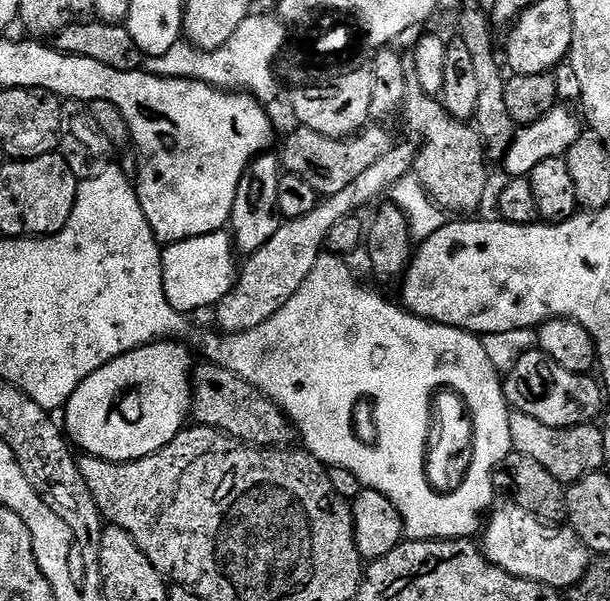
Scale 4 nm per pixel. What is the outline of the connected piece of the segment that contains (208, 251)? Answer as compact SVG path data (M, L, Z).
M228 230L191 237L187 241L170 243L161 252L163 289L175 310L182 313L197 311L200 307L212 308L229 294L239 274L239 259Z

